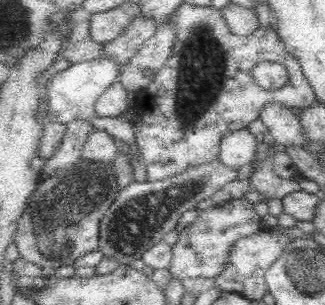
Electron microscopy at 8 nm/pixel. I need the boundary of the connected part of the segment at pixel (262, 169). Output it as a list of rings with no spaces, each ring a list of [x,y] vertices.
[[[258,141],[248,182],[251,190],[261,194],[267,202],[281,200],[292,190],[300,189],[300,185],[295,180],[280,178],[274,172],[271,160],[271,148],[269,145],[263,141]]]

